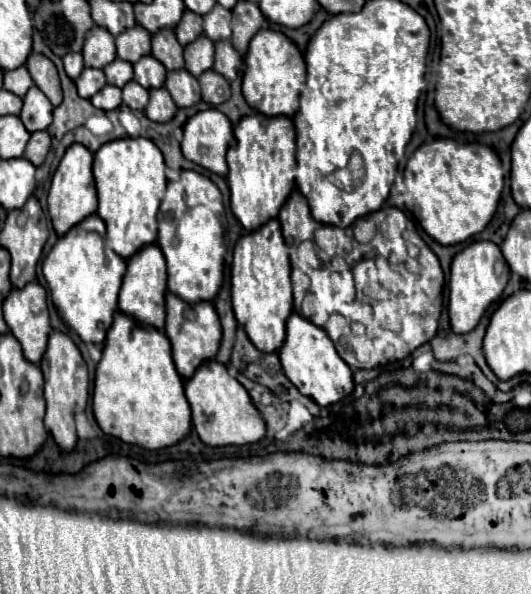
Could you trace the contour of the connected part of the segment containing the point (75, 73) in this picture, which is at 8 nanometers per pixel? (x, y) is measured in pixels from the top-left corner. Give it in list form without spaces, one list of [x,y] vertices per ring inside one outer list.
[[[68,54],[62,58],[64,60],[64,70],[68,74],[70,80],[78,80],[82,68],[84,68],[84,60],[82,60],[82,54]]]

